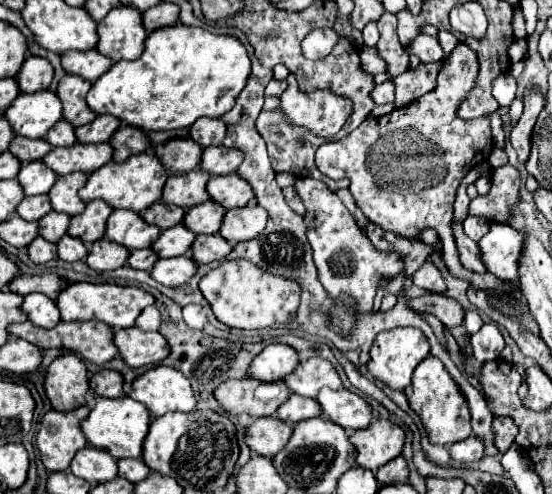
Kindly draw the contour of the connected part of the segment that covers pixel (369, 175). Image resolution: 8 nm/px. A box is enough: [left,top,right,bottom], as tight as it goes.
[315,44,503,290]

